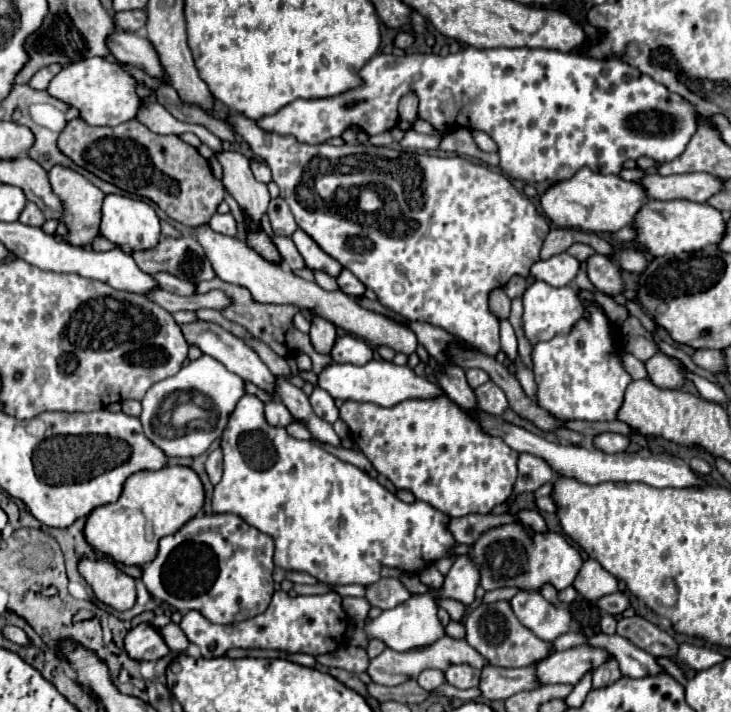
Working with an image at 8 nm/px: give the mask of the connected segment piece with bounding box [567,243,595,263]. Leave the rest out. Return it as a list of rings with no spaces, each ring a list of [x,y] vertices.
[[[581,243],[573,244],[567,252],[578,258],[578,261],[581,263],[595,253],[590,246]]]

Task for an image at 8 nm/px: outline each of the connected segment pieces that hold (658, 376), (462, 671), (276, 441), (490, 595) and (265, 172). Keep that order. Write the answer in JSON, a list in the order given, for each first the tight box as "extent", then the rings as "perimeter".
[{"extent":[646,352,684,388],"perimeter":[[[658,352],[646,362],[646,372],[648,378],[652,380],[654,386],[658,388],[678,388],[684,382],[684,374],[678,368],[678,360],[668,358],[666,354]]]},{"extent":[446,664,480,688],"perimeter":[[[452,664],[446,672],[446,682],[456,688],[474,688],[480,680],[480,670],[470,664]]]},{"extent":[212,394,454,586],"perimeter":[[[244,394],[234,412],[230,414],[230,420],[228,420],[228,426],[226,430],[222,432],[222,452],[224,452],[224,476],[220,480],[220,484],[214,486],[214,496],[212,496],[212,508],[216,514],[238,514],[242,516],[250,526],[258,528],[260,532],[266,532],[274,538],[274,564],[284,568],[284,570],[298,570],[298,572],[308,572],[312,574],[314,578],[318,578],[320,582],[326,582],[326,584],[362,584],[362,586],[368,586],[372,582],[378,582],[380,580],[380,570],[382,566],[390,566],[390,568],[400,568],[408,574],[418,574],[420,570],[424,570],[426,566],[430,566],[434,560],[442,558],[442,556],[450,556],[448,550],[454,546],[454,538],[452,534],[448,532],[446,524],[448,524],[448,516],[434,510],[430,504],[426,502],[412,502],[412,504],[406,504],[402,502],[398,496],[394,496],[392,492],[388,492],[384,486],[380,486],[374,478],[370,478],[366,472],[362,472],[360,468],[348,464],[348,462],[342,462],[338,460],[336,456],[332,456],[330,452],[322,450],[320,446],[312,444],[312,442],[306,442],[306,440],[296,440],[292,438],[284,428],[274,428],[266,422],[264,418],[264,404],[256,398],[256,396],[250,396],[250,394]]]},{"extent":[482,588,518,604],"perimeter":[[[498,588],[498,590],[490,590],[484,594],[482,604],[492,604],[492,602],[500,602],[500,600],[510,600],[518,590],[516,588]]]},{"extent":[250,158,270,182],"perimeter":[[[250,158],[250,168],[252,168],[252,174],[258,182],[270,182],[270,168],[264,164],[264,162],[258,162],[254,158]]]}]

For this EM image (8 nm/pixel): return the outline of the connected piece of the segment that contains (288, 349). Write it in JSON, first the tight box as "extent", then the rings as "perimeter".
{"extent":[196,280,314,358],"perimeter":[[[208,280],[208,282],[196,282],[196,294],[206,294],[210,290],[222,290],[228,298],[230,298],[230,306],[226,306],[222,312],[222,316],[234,324],[240,324],[242,328],[246,328],[250,332],[252,338],[264,342],[266,346],[270,346],[278,356],[282,358],[290,358],[290,356],[298,356],[298,354],[314,354],[314,348],[310,344],[308,334],[302,334],[294,324],[292,318],[298,312],[298,308],[294,306],[274,306],[274,304],[260,304],[256,302],[250,292],[242,286],[236,284],[226,284],[224,280]]]}

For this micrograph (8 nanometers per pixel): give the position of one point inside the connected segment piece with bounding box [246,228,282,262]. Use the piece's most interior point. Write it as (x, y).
(261, 243)

